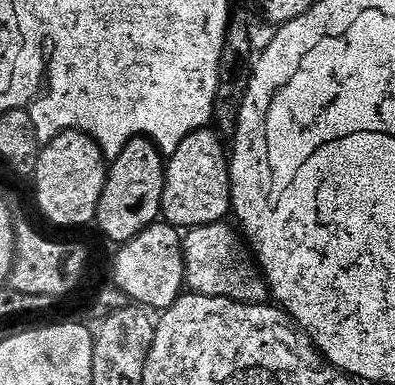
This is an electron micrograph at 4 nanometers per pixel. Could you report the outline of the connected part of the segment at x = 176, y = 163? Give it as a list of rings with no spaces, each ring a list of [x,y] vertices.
[[[204,129],[189,133],[177,153],[166,160],[165,193],[162,218],[173,227],[190,229],[224,222],[231,209],[231,160],[219,131]]]

